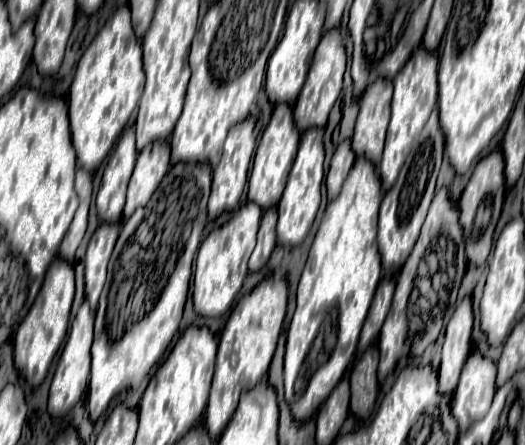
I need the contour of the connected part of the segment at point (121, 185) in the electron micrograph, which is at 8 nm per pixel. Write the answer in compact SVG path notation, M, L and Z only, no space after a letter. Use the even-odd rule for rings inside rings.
M126 129L108 159L102 185L96 197L96 209L98 209L100 221L120 223L122 209L126 203L126 187L134 171L136 157L138 157L138 151L136 151L134 129Z

